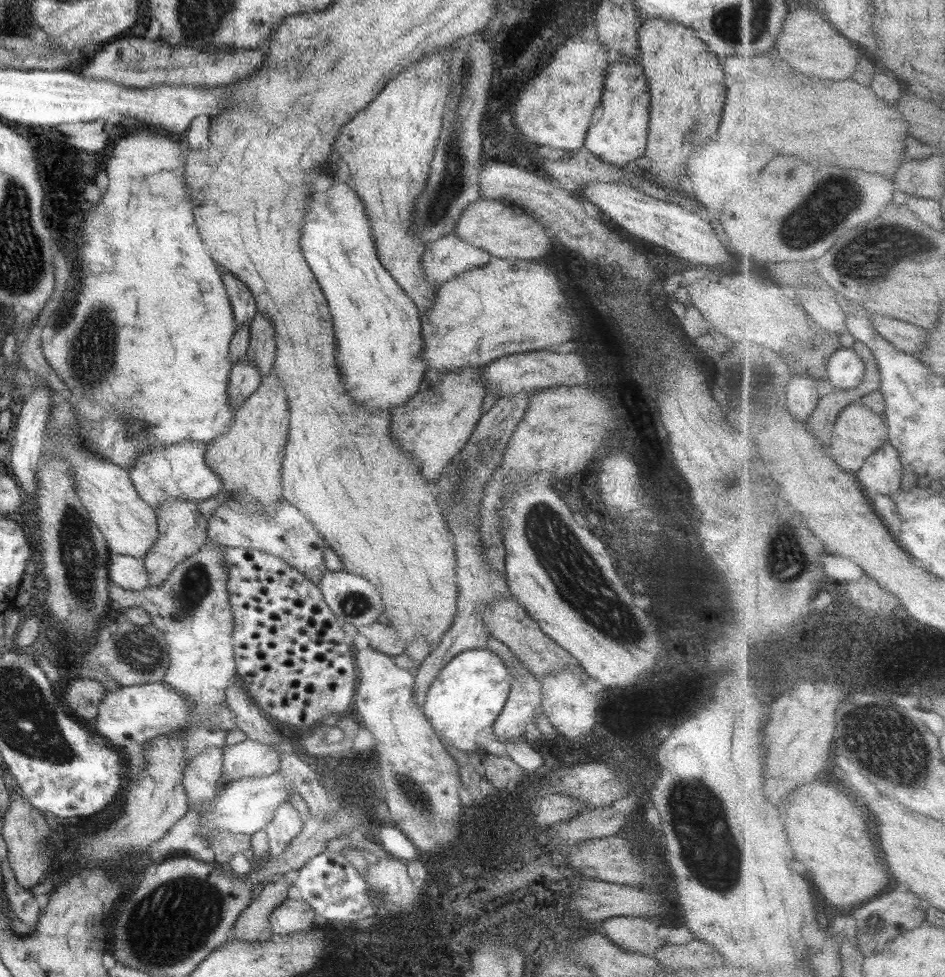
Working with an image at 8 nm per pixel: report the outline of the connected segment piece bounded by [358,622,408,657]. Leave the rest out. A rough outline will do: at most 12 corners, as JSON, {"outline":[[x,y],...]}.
{"outline":[[373,622],[358,627],[369,650],[393,657],[408,644],[392,626]]}

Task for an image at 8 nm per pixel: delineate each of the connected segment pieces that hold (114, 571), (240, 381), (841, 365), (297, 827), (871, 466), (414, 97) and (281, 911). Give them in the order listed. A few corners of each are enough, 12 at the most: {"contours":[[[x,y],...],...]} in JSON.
{"contours":[[[110,551],[111,582],[131,591],[148,587],[141,558]],[[249,356],[229,374],[230,405],[236,410],[260,387]],[[853,347],[831,358],[829,380],[835,389],[858,389],[866,361]],[[290,801],[265,828],[269,854],[277,857],[303,830]],[[890,442],[857,475],[865,493],[896,496],[904,473]],[[440,49],[335,139],[382,267],[421,310],[415,200],[451,89]],[[285,899],[269,916],[272,934],[315,927],[304,900]]]}

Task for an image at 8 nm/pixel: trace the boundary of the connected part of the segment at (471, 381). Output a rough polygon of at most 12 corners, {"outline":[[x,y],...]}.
{"outline":[[427,369],[389,412],[428,483],[483,415],[481,370]]}

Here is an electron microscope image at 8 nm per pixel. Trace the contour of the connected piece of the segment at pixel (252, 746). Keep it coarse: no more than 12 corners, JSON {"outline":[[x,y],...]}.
{"outline":[[250,739],[222,752],[230,783],[280,770],[280,748],[303,755],[288,739],[270,747]]}

